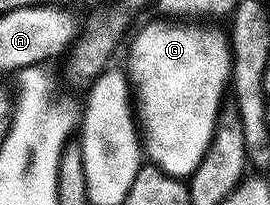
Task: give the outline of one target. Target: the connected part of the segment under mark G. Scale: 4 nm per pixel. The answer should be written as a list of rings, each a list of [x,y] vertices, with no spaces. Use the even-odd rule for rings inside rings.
[[[181,20],[149,22],[133,38],[129,46],[127,77],[135,99],[135,117],[143,135],[143,154],[152,165],[158,166],[173,178],[188,179],[199,168],[213,138],[217,119],[222,113],[221,97],[226,97],[233,73],[233,52],[224,29],[209,26],[206,30],[192,30]]]

